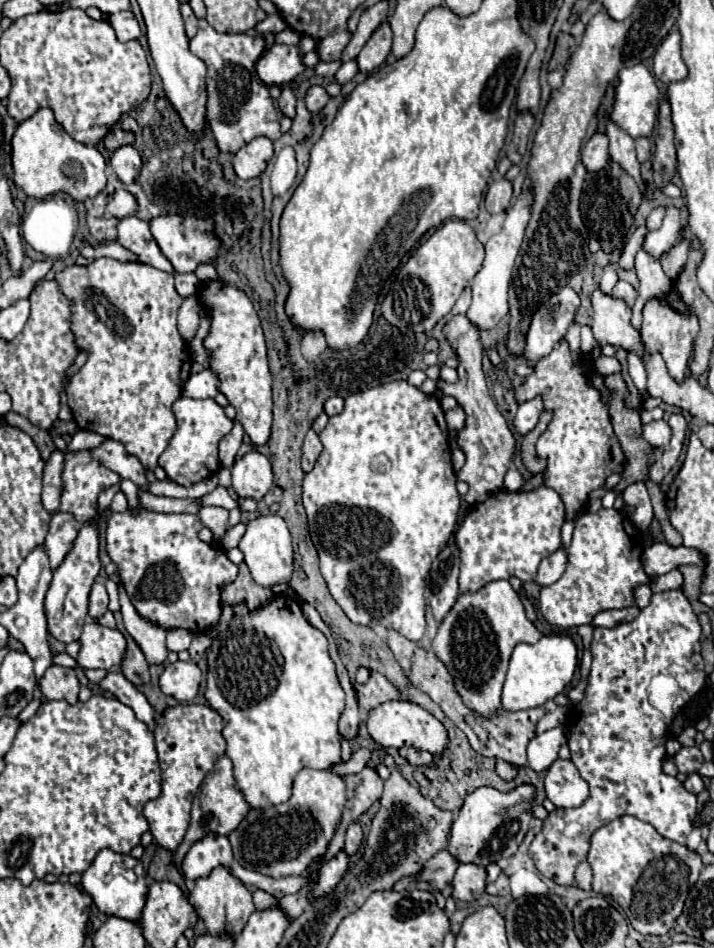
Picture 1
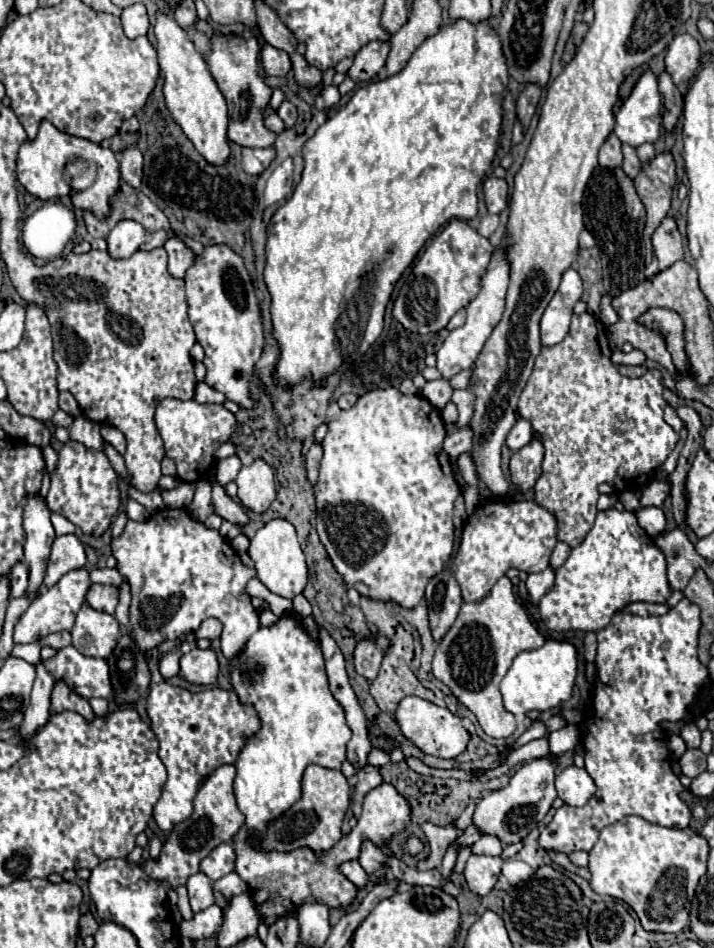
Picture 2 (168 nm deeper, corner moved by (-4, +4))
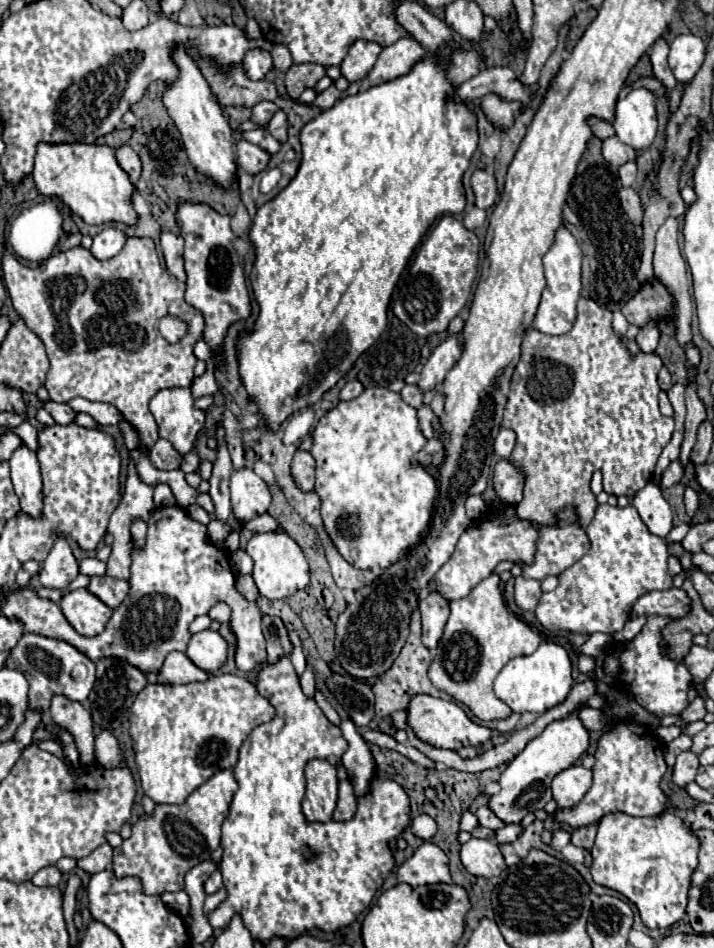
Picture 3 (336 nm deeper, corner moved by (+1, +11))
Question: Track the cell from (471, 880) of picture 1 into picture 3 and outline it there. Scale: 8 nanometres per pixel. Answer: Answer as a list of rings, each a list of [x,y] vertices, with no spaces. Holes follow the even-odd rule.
[[[470,839],[460,851],[464,867],[478,877],[498,877],[506,869],[506,861],[496,841]]]

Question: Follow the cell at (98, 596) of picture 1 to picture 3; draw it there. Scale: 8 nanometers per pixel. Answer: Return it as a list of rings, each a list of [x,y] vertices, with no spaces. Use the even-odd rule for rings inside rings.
[[[92,577],[88,591],[92,591],[100,601],[104,601],[108,607],[118,607],[128,591],[130,591],[130,583],[124,579],[114,579],[114,577]]]

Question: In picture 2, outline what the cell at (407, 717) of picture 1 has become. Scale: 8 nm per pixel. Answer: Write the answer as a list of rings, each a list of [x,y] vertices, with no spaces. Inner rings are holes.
[[[407,696],[399,702],[395,710],[395,724],[409,742],[413,742],[425,754],[439,756],[439,758],[457,758],[465,750],[469,740],[469,732],[463,728],[457,716],[453,716],[447,708],[439,708],[433,702],[417,696]]]

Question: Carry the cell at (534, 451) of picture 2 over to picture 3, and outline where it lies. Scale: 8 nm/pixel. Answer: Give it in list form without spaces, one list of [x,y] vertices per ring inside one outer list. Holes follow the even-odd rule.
[[[506,459],[498,461],[494,467],[494,491],[496,497],[506,503],[506,505],[518,505],[522,501],[522,487],[524,487],[524,477],[522,473]]]

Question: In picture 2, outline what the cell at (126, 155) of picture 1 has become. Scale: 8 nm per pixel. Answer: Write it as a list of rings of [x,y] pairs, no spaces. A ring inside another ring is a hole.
[[[129,146],[119,154],[119,166],[123,182],[127,182],[133,188],[139,188],[143,176],[143,154],[137,146]]]

